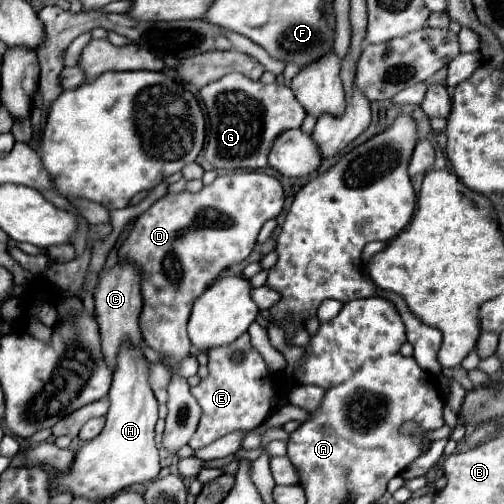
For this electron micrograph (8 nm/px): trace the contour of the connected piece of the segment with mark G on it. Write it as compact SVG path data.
M239 72L203 86L201 100L205 102L209 116L209 144L205 148L205 158L213 168L227 172L233 172L235 168L265 168L275 138L285 130L299 128L307 116L289 86L277 82L263 84L261 80L249 80Z

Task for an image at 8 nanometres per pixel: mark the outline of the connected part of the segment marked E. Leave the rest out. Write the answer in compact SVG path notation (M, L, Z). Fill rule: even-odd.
M249 334L239 336L233 344L227 344L225 348L213 348L207 354L209 354L209 376L191 388L191 394L195 396L195 400L203 410L199 428L189 442L193 450L205 448L229 432L257 428L271 414L271 408L273 408L271 402L281 390L279 384L271 382L271 370L265 364L263 356L251 346ZM237 350L243 350L245 358L243 362L233 364L229 356Z

